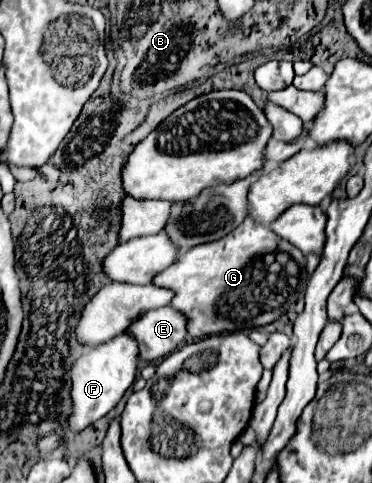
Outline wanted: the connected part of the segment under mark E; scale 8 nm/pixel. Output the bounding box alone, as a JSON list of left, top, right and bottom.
[126,307,186,361]

